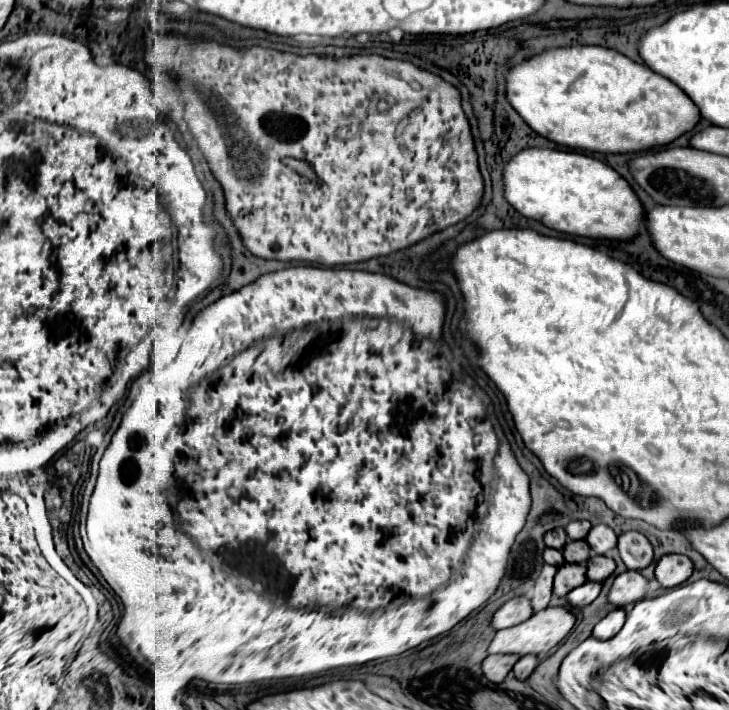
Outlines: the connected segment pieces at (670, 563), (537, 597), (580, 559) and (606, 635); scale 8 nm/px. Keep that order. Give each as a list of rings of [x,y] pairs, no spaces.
[[[666,554],[656,564],[656,580],[664,588],[676,588],[692,576],[694,564],[688,556]]]
[[[544,564],[542,566],[542,572],[536,580],[536,586],[534,586],[534,594],[532,594],[532,606],[534,610],[544,610],[548,608],[550,600],[552,600],[552,582],[554,582],[554,574],[558,572],[556,566],[552,564]]]
[[[574,540],[568,542],[562,548],[562,554],[566,558],[566,562],[576,562],[576,564],[584,564],[590,558],[590,546],[586,540]]]
[[[618,608],[594,626],[592,636],[598,640],[610,640],[612,636],[616,636],[620,632],[620,628],[624,626],[624,620],[626,620],[626,612],[622,608]]]

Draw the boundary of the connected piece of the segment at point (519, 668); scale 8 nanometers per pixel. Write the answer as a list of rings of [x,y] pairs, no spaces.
[[[522,656],[522,658],[514,664],[512,674],[514,674],[518,680],[528,680],[536,666],[538,666],[538,658],[536,658],[536,656]]]

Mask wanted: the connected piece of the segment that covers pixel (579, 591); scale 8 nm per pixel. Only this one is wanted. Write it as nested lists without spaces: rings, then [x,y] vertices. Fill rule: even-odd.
[[[586,582],[586,584],[582,584],[580,588],[574,588],[566,598],[570,600],[572,606],[582,608],[582,606],[592,604],[592,602],[598,598],[600,590],[602,590],[602,584],[600,584],[600,582]]]

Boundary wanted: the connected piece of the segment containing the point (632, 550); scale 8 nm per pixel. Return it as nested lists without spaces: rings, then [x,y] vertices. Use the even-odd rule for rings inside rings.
[[[634,530],[618,536],[618,550],[620,550],[624,564],[630,570],[642,570],[654,558],[654,548],[650,540],[642,532],[634,532]]]

